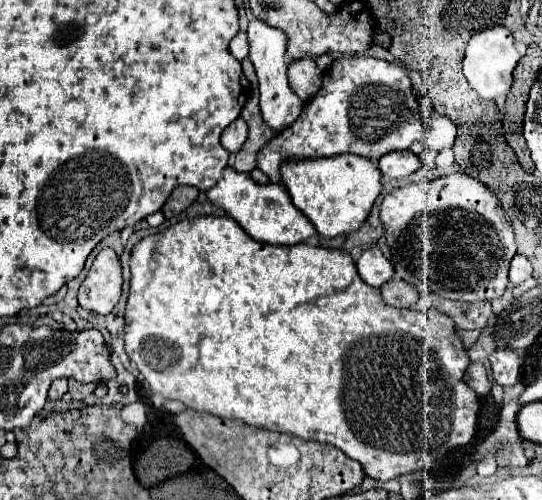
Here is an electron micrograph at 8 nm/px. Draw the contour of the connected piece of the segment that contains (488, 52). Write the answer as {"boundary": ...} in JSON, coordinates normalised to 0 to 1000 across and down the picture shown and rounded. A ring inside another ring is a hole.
{"boundary":[[[913,48],[906,56],[895,56],[869,72],[869,80],[858,92],[858,116],[854,116],[854,148],[869,176],[895,200],[913,200],[921,192],[932,192],[943,176],[943,144],[958,124],[958,104],[946,92],[943,60],[928,48]]]}

